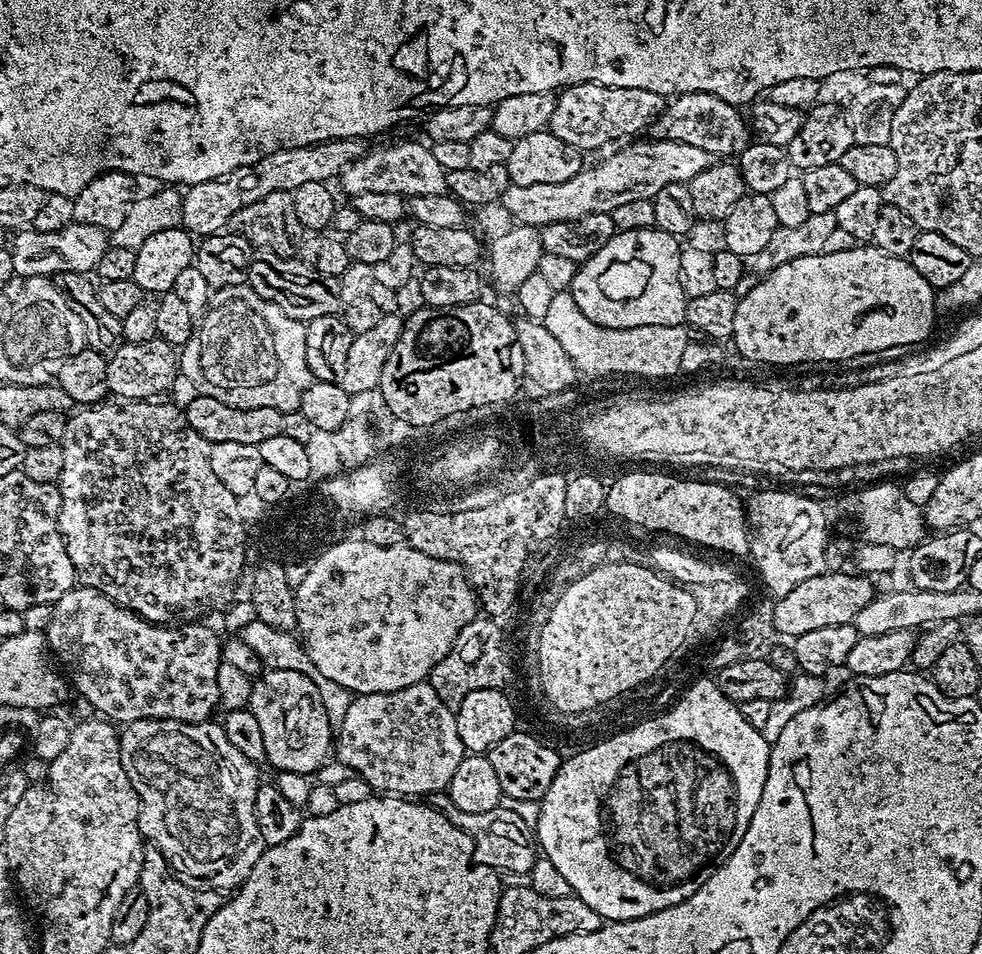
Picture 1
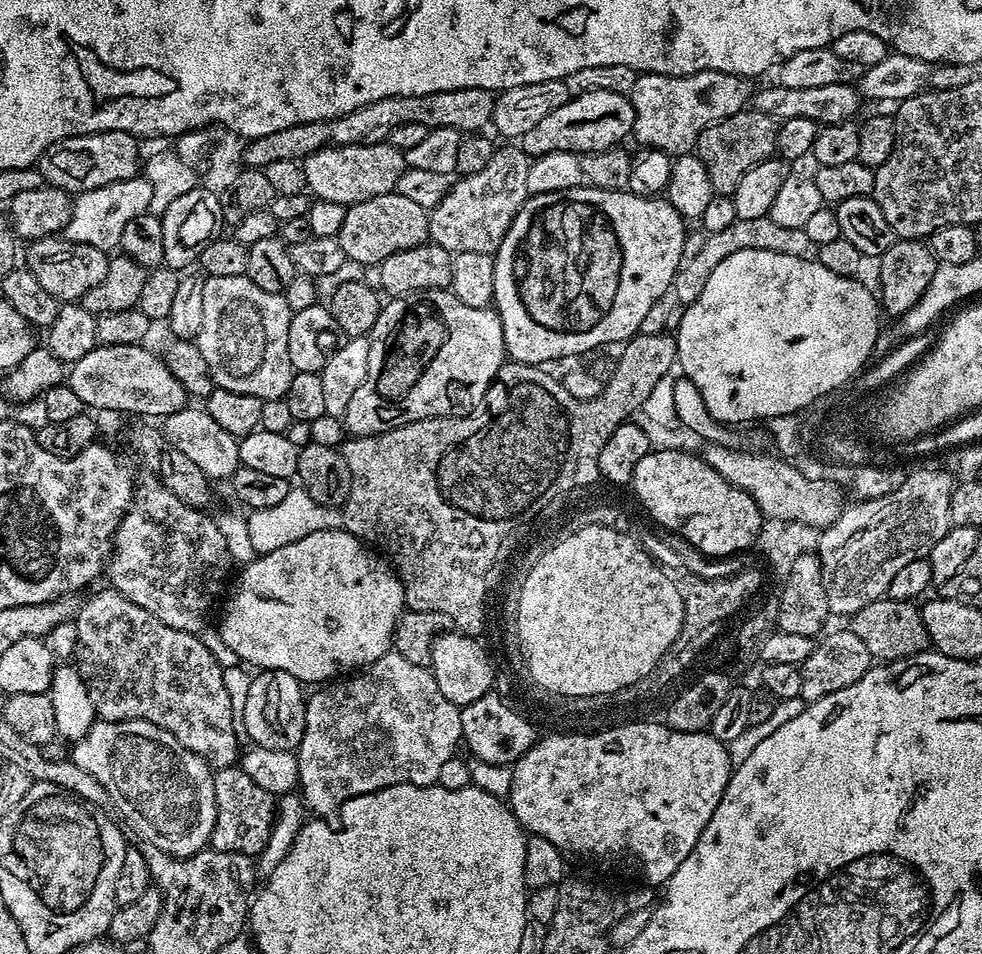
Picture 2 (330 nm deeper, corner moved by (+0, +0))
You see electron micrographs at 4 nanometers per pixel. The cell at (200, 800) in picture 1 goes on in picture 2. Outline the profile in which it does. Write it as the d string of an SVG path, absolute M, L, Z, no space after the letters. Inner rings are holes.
M97 719L86 735L71 745L70 758L102 782L112 799L112 808L120 811L119 819L125 825L128 823L141 836L139 839L143 843L153 844L158 850L181 858L209 847L216 821L214 769L201 756L194 754L194 750L186 750L186 746L182 746L174 734L162 730L162 726L148 720Z

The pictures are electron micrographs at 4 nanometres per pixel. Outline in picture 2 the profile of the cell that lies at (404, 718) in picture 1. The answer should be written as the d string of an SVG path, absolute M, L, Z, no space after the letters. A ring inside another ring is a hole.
M389 650L385 656L378 658L373 664L367 668L357 671L349 680L345 678L337 679L335 682L325 683L316 693L307 697L304 706L304 733L302 734L302 742L298 749L296 761L298 762L298 770L300 771L299 791L302 793L302 799L309 809L312 808L317 817L331 817L337 810L343 806L347 800L362 794L370 794L377 792L383 788L390 786L398 786L399 784L413 784L419 788L427 788L429 784L435 784L438 773L442 770L445 762L450 762L452 756L457 755L458 749L461 747L463 734L462 722L460 721L460 708L450 702L450 698L446 698L446 694L442 694L442 690L438 690L438 682L436 676L432 673L431 667L423 668L414 662L406 662L406 658L402 658L400 653L395 650Z

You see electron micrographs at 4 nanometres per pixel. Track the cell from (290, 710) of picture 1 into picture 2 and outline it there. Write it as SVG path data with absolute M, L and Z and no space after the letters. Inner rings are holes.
M260 670L253 675L242 721L243 731L244 728L248 731L253 745L287 752L299 749L304 733L304 706L306 703L306 692L300 688L303 688L301 681L285 672Z

